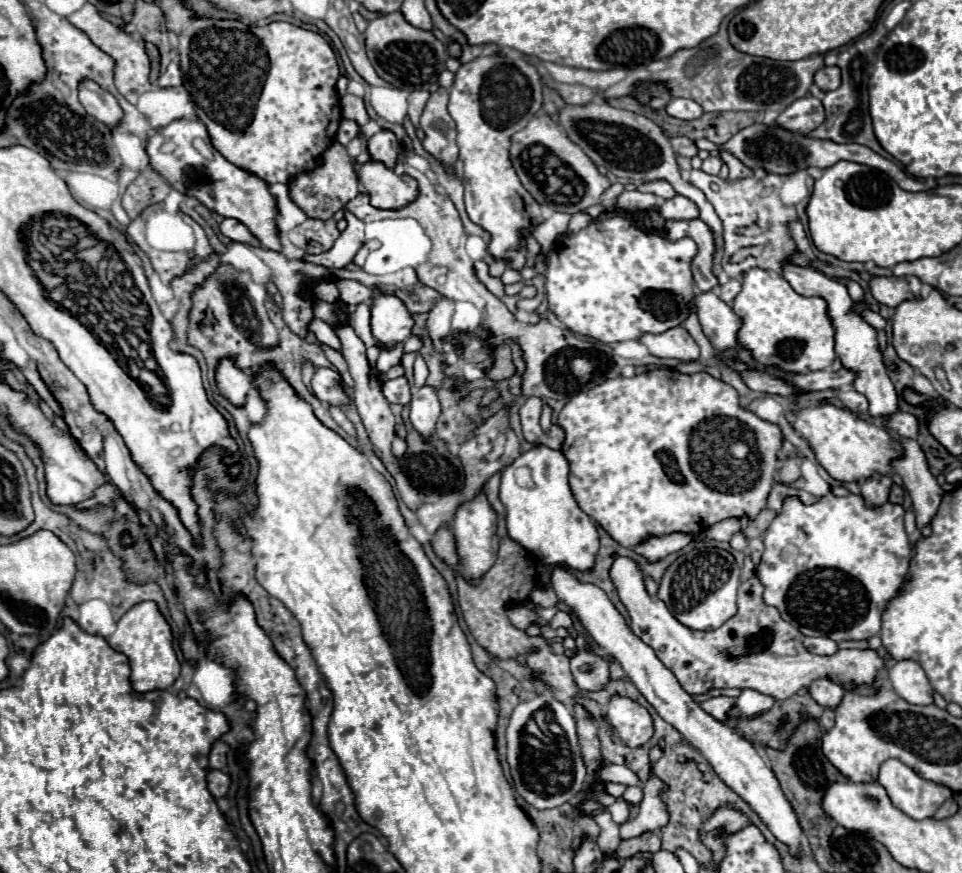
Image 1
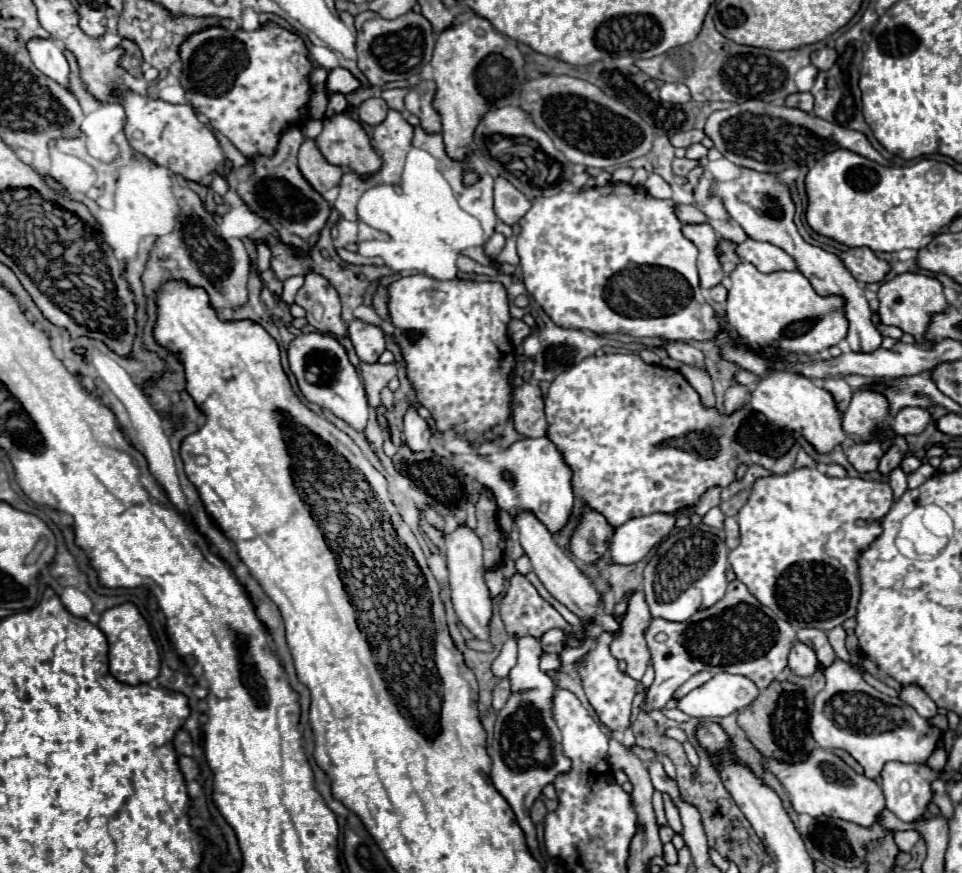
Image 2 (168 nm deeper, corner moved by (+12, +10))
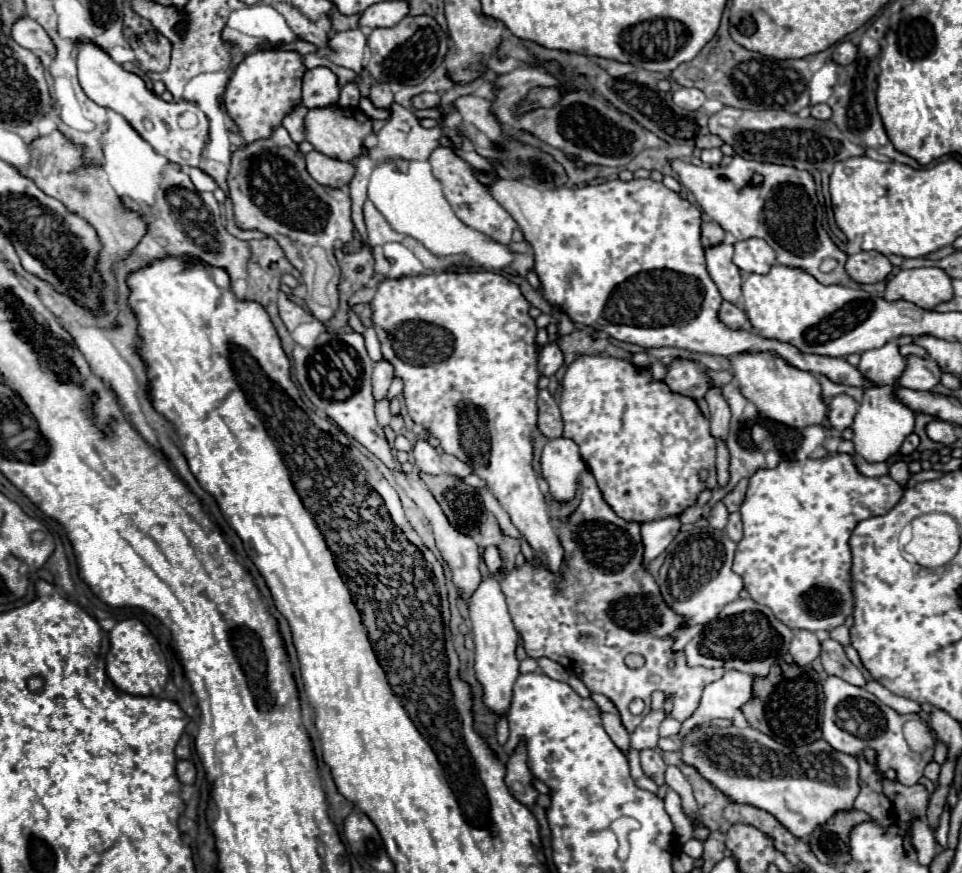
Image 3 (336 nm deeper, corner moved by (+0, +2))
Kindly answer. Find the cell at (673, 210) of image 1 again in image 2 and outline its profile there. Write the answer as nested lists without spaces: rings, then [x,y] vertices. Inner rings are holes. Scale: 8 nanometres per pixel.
[[[676,205],[676,213],[682,223],[704,223],[706,221],[706,215],[694,205]]]

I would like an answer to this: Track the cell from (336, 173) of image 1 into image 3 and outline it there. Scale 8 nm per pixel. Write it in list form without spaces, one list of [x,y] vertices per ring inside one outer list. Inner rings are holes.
[[[310,151],[306,155],[306,167],[308,167],[308,173],[320,185],[338,187],[338,189],[344,189],[350,183],[350,179],[354,177],[354,171],[356,171],[356,167],[352,163],[332,159],[332,157],[318,153],[318,151]]]

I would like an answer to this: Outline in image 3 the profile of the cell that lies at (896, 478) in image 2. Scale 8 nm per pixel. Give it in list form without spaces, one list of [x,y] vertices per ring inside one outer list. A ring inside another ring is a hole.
[[[898,459],[896,463],[892,463],[892,465],[890,465],[890,473],[888,473],[888,475],[890,475],[896,483],[904,485],[904,483],[906,483],[906,479],[908,479],[908,475],[910,475],[906,461],[904,461],[904,459]]]

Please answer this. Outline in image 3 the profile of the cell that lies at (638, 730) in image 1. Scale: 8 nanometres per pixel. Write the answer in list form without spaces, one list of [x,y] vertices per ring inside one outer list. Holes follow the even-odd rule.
[[[588,469],[580,473],[580,491],[582,499],[576,511],[568,519],[558,521],[556,535],[564,549],[560,571],[552,573],[548,569],[542,569],[538,555],[534,555],[534,561],[526,561],[522,567],[514,565],[514,569],[504,579],[500,579],[512,623],[522,635],[524,649],[530,657],[548,657],[552,661],[558,661],[560,665],[570,669],[592,693],[602,693],[612,699],[628,731],[634,731],[642,717],[650,713],[650,695],[654,691],[662,691],[666,699],[674,699],[676,719],[686,721],[696,711],[702,689],[708,683],[720,679],[724,669],[690,667],[686,665],[684,651],[672,651],[672,643],[678,637],[678,631],[684,627],[686,619],[666,605],[656,579],[650,575],[648,565],[642,561],[644,545],[640,537],[640,523],[626,521],[610,509],[610,505],[602,499],[594,475]],[[628,653],[642,655],[644,665],[640,669],[628,669],[624,665],[624,655]],[[636,697],[646,703],[644,713],[638,717],[628,711],[630,701]]]

